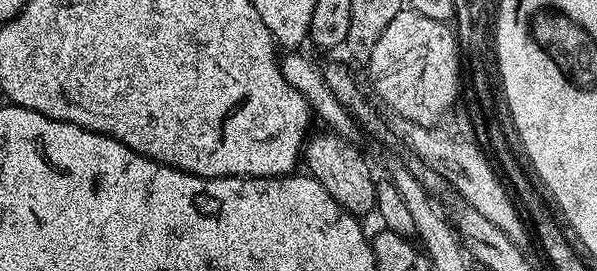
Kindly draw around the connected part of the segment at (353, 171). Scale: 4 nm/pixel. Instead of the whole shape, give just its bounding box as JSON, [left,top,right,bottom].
[303,131,377,219]

